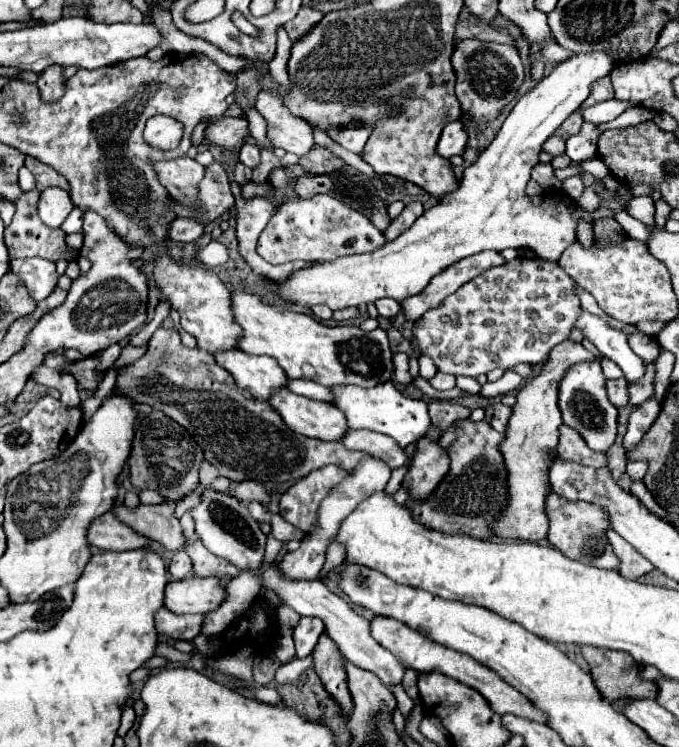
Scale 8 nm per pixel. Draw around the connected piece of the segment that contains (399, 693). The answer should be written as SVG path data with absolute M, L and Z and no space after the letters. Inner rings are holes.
M394 686L392 688L392 692L394 692L394 696L396 696L396 700L398 700L398 708L400 708L400 712L404 714L404 718L408 718L410 716L410 712L414 710L414 702L408 698L408 694L404 692L404 688L402 686Z

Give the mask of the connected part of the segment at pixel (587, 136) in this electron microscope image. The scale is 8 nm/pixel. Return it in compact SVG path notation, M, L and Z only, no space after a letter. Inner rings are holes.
M584 121L580 132L566 140L566 154L574 162L582 162L598 152L598 138L602 132L594 128L594 124Z

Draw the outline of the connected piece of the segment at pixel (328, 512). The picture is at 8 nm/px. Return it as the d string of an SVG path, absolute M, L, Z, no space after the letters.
M366 456L362 460L362 464L358 464L354 468L354 472L348 472L346 478L342 482L338 482L338 488L334 488L318 506L318 518L316 518L316 530L308 534L306 540L300 542L300 548L294 552L288 552L284 556L284 560L278 564L282 574L294 580L316 580L318 572L324 566L324 558L326 558L326 550L328 546L334 542L338 528L342 524L342 520L358 506L358 502L362 502L362 498L368 498L368 494L384 490L386 482L390 480L390 468L386 466L386 462Z

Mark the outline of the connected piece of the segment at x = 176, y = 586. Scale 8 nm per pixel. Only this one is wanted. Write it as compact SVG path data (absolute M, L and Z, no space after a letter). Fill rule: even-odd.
M190 576L166 586L164 606L174 614L208 614L226 600L226 588L218 578Z

